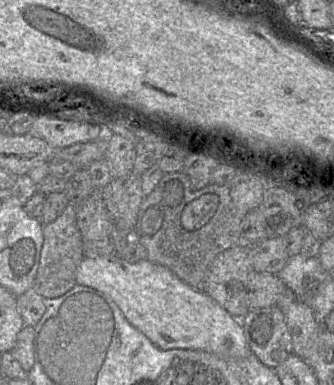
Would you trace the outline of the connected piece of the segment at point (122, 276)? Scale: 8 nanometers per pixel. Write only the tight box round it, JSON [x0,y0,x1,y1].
[76,257,252,358]

